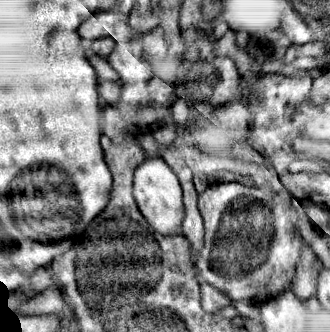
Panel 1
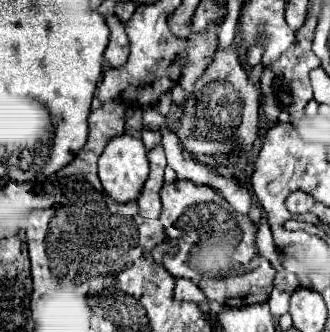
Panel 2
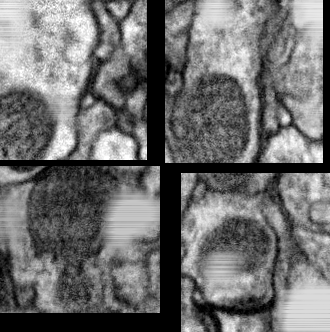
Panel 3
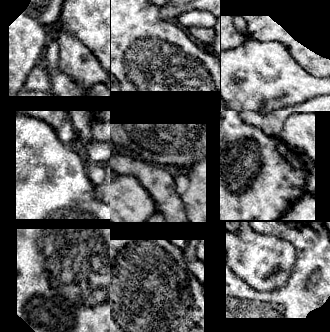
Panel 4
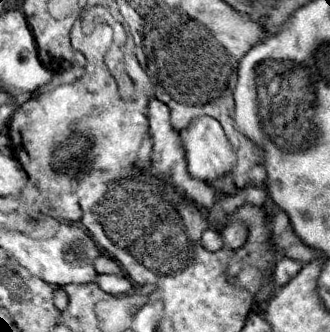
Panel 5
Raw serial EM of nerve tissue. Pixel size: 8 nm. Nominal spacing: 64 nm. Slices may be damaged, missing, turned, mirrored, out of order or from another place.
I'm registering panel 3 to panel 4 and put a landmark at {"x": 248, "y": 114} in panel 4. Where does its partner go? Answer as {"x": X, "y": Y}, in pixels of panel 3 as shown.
{"x": 281, "y": 220}

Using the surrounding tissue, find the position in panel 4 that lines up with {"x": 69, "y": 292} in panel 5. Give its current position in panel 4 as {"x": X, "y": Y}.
{"x": 235, "y": 35}

